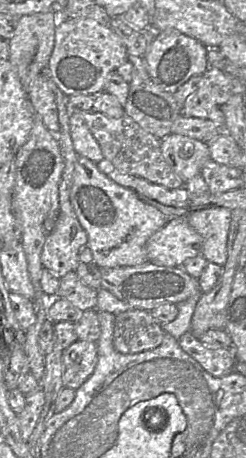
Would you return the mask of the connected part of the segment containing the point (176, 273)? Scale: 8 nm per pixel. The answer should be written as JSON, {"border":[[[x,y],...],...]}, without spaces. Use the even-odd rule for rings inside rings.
{"border":[[[152,263],[137,266],[123,266],[116,268],[101,268],[103,289],[110,291],[116,298],[133,308],[151,311],[163,303],[178,304],[194,296],[201,296],[198,279],[190,276],[182,267],[164,267]]]}

